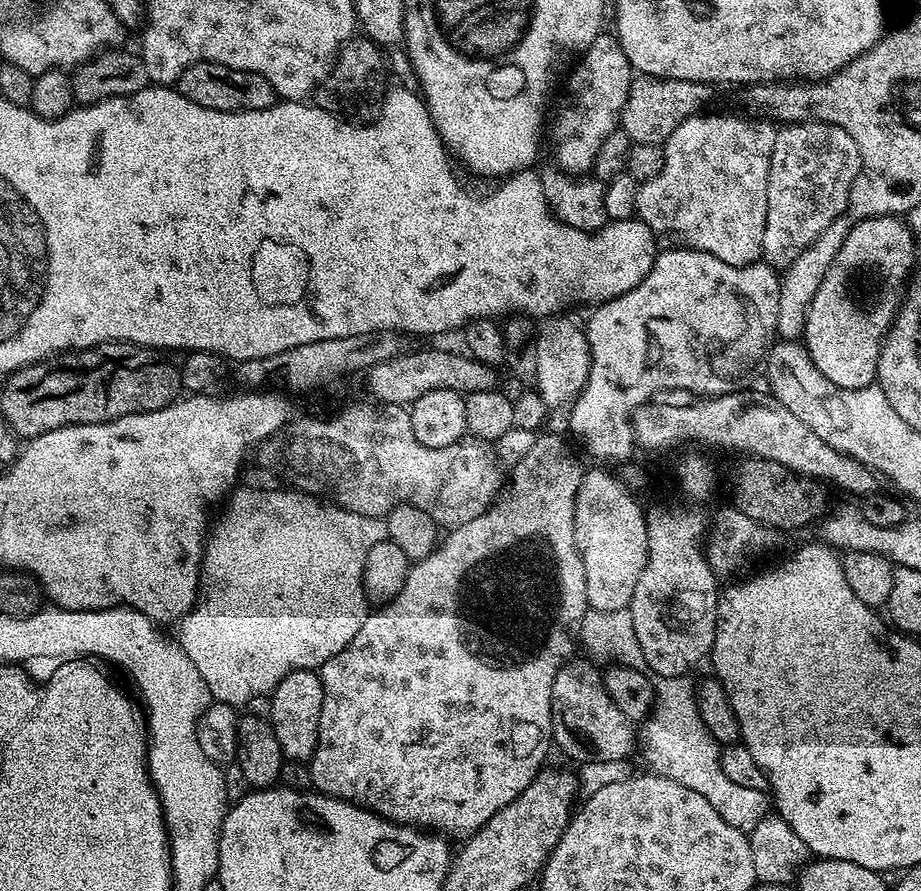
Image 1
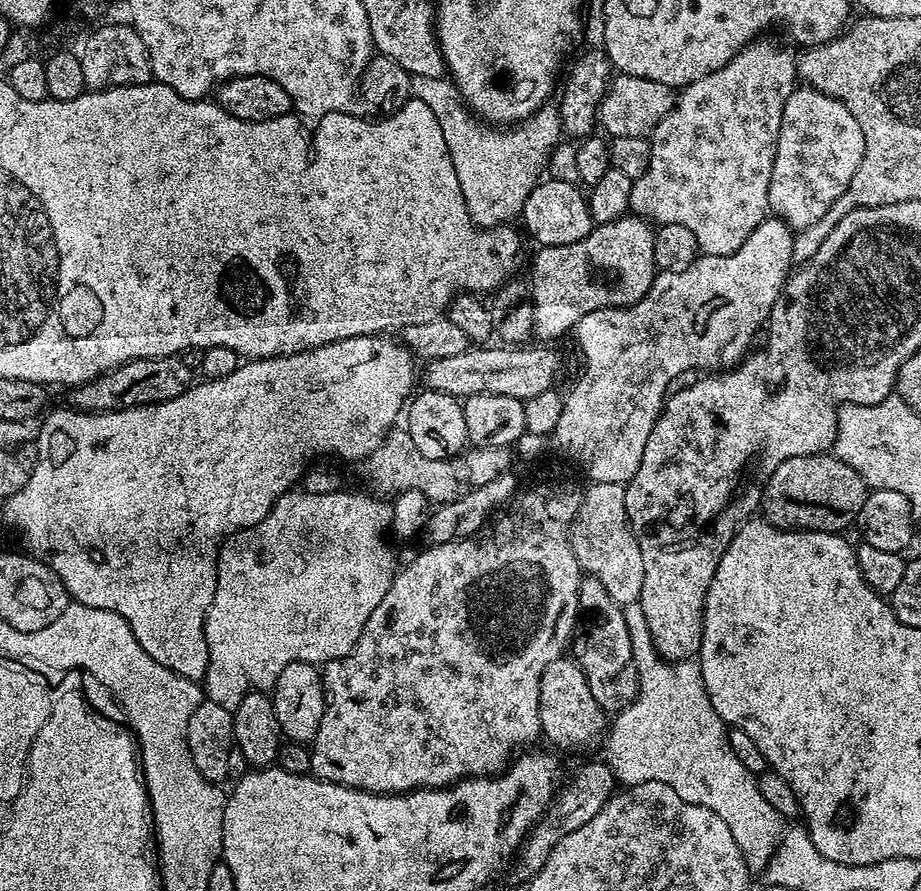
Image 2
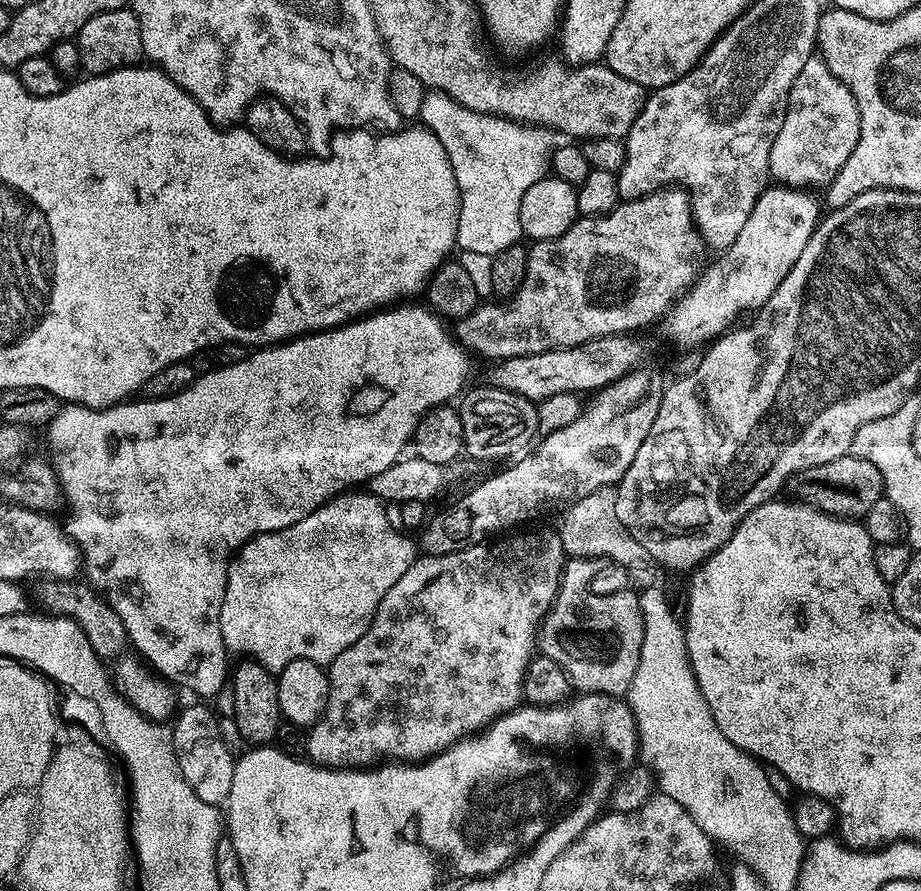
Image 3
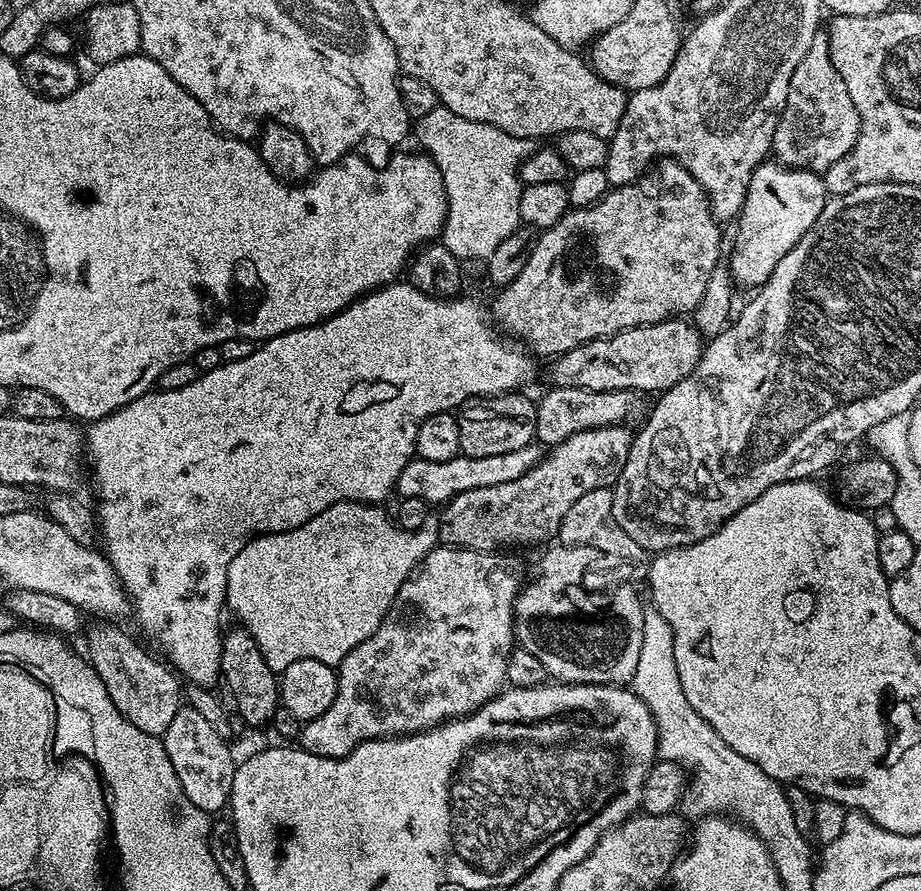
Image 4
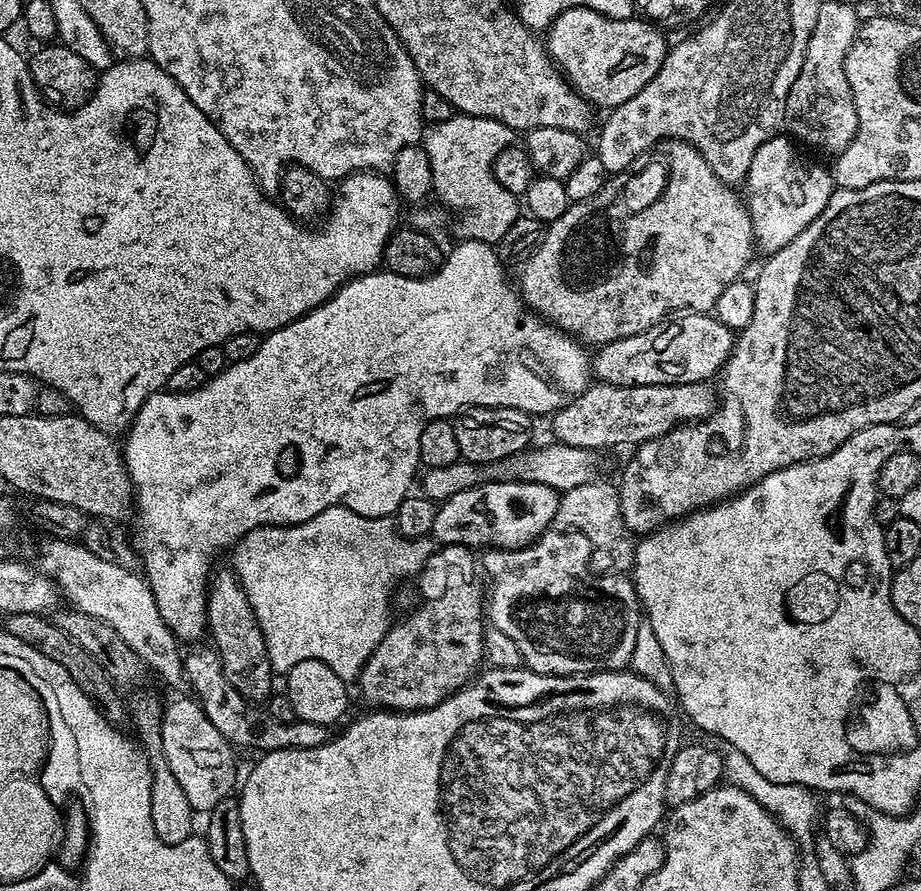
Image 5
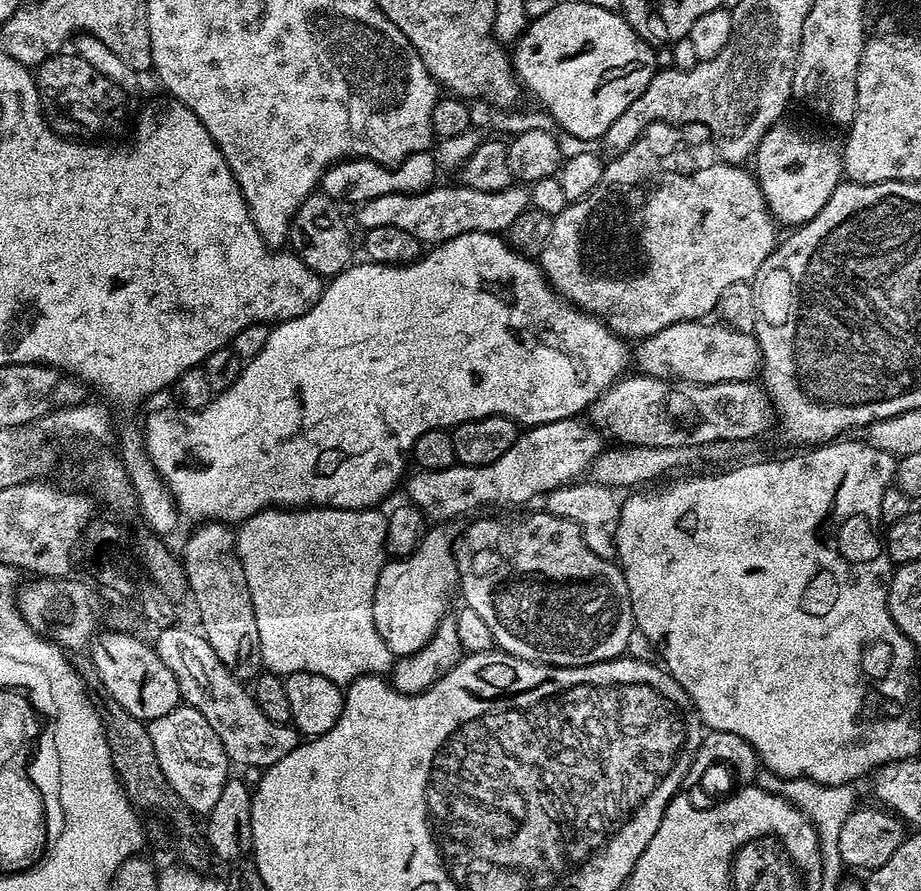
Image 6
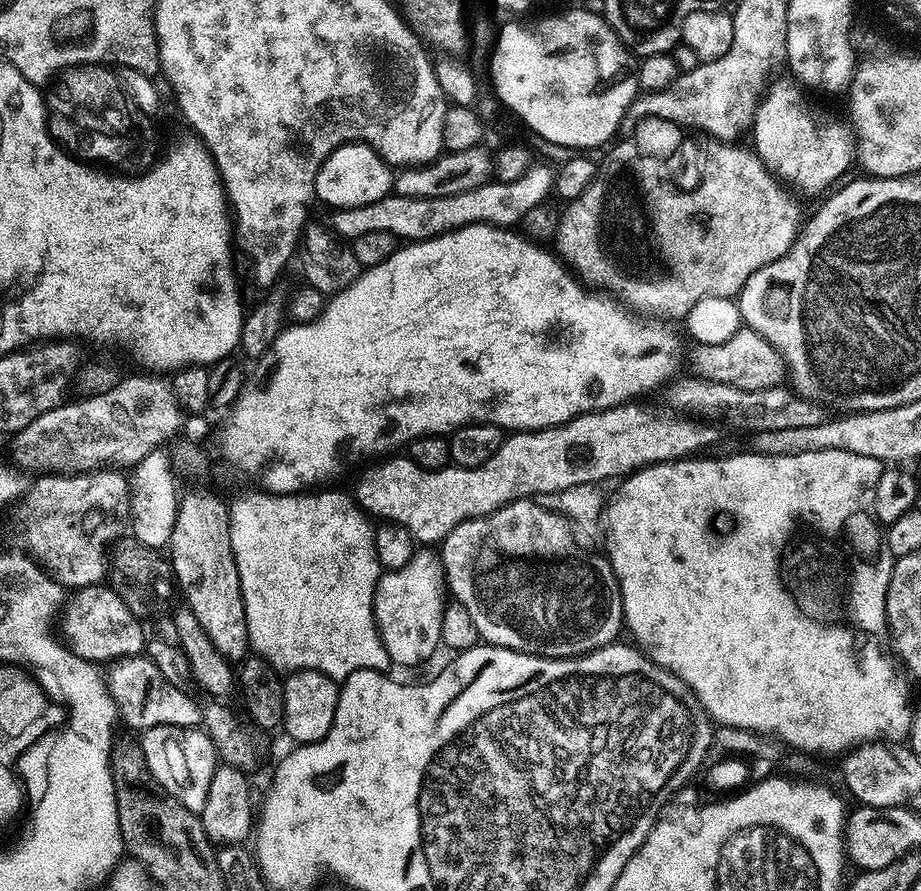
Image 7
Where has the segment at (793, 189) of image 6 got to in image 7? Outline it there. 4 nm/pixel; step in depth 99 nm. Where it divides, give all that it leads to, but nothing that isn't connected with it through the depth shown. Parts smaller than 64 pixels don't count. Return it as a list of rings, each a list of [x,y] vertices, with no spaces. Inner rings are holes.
[[[773,87],[761,101],[752,131],[756,136],[754,151],[769,172],[789,189],[797,188],[808,196],[827,193],[837,183],[835,180],[854,164],[853,133],[834,117],[804,104],[801,89],[791,87]]]

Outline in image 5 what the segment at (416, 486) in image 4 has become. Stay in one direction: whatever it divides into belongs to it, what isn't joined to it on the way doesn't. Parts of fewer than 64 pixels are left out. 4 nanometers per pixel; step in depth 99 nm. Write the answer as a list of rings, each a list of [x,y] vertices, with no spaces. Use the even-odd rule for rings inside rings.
[[[551,442],[546,446],[527,448],[510,458],[492,464],[474,464],[465,460],[451,463],[450,466],[427,469],[421,477],[421,491],[429,500],[443,502],[454,494],[465,492],[474,486],[490,481],[515,480],[517,483],[533,483],[548,485],[559,492],[565,492],[597,477],[598,456],[595,449],[566,446],[559,442]]]

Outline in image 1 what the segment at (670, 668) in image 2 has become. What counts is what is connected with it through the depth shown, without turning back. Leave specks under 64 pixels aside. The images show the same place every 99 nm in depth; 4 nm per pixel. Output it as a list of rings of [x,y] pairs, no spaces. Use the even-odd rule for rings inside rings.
[[[668,678],[661,683],[664,685],[659,685],[655,705],[638,732],[639,747],[644,747],[644,760],[655,775],[670,778],[678,782],[678,786],[702,794],[702,798],[706,798],[730,826],[750,830],[763,816],[769,815],[769,797],[758,790],[746,790],[722,774],[721,745],[716,743],[699,716],[694,688],[684,683],[688,682]]]

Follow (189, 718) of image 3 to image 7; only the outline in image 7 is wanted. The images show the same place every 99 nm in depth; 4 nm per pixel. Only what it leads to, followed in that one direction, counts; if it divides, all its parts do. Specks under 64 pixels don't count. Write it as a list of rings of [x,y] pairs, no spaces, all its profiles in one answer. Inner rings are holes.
[[[178,724],[154,726],[143,729],[139,741],[146,754],[146,766],[152,771],[157,785],[191,812],[200,813],[206,806],[211,779],[218,767],[216,748],[203,727],[183,728]]]

